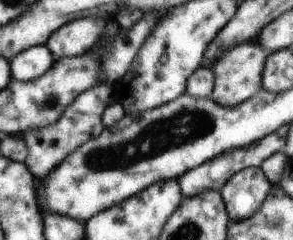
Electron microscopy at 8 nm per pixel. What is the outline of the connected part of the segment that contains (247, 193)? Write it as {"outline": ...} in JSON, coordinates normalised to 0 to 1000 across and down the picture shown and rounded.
{"outline":[[[850,696],[802,721],[747,792],[785,913],[816,921],[857,904],[891,863],[925,783],[891,696]]]}

